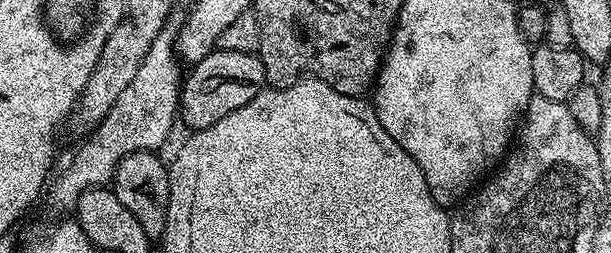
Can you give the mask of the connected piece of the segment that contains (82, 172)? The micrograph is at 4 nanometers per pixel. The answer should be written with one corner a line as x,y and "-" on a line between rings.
166,28
150,44
150,50
138,64
138,72
126,84
122,96
114,100
104,121
87,135
80,151
72,158
72,163
51,183
52,202
60,210
71,211
82,192
93,186
108,186
112,181
116,166
123,158
134,152
159,151
160,145
168,138
172,125
177,125
182,89
181,59
176,53
177,31

